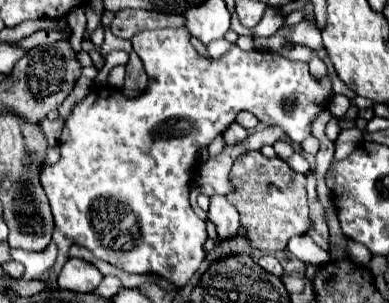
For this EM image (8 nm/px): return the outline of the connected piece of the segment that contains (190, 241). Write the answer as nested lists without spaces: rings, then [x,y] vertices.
[[[185,27],[137,33],[131,43],[145,65],[149,77],[147,91],[137,97],[127,97],[119,89],[109,89],[109,85],[95,85],[65,117],[59,137],[59,161],[41,171],[41,185],[49,197],[57,227],[69,239],[93,251],[97,259],[127,273],[155,273],[177,287],[187,285],[205,259],[205,223],[189,205],[199,149],[207,147],[217,135],[223,135],[239,111],[251,111],[265,125],[283,127],[293,143],[301,144],[311,135],[315,117],[333,97],[329,77],[315,81],[309,75],[307,63],[289,61],[269,51],[241,51],[237,45],[217,59],[205,59],[193,49],[189,37]]]

